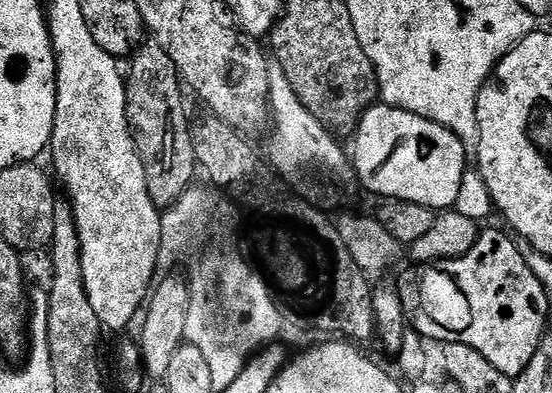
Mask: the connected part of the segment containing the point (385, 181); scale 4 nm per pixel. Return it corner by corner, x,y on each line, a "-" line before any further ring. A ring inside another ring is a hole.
374,103
357,122
352,137
351,165
355,170
356,180
358,182
361,180
362,187
367,192
374,193
377,199
419,203
434,211
449,211
454,208
460,184
467,170
465,164
467,150
465,144
447,127
431,119
423,119
414,113
397,109
394,105

